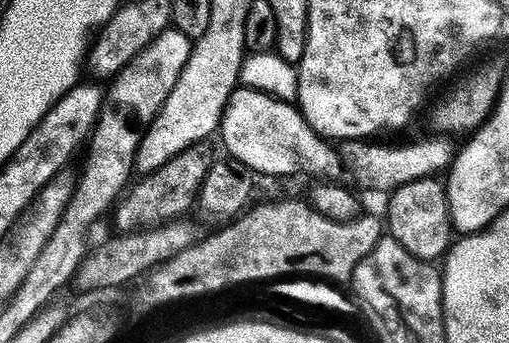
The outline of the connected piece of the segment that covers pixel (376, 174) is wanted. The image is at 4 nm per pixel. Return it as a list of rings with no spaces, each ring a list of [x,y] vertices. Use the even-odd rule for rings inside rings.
[[[437,137],[441,138],[413,142],[410,146],[372,146],[374,143],[369,140],[349,140],[340,147],[339,153],[344,161],[344,169],[348,176],[350,174],[353,177],[355,185],[362,186],[365,190],[378,190],[384,196],[389,196],[401,186],[420,178],[444,175],[452,167],[455,146],[453,150],[448,137]]]

